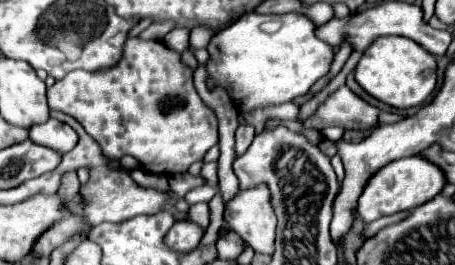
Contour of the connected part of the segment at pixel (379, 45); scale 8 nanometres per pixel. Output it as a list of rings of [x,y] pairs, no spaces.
[[[385,36],[377,38],[363,54],[355,72],[357,82],[377,100],[393,108],[413,108],[425,104],[437,86],[437,62],[435,56],[425,52],[417,42],[409,38]]]

